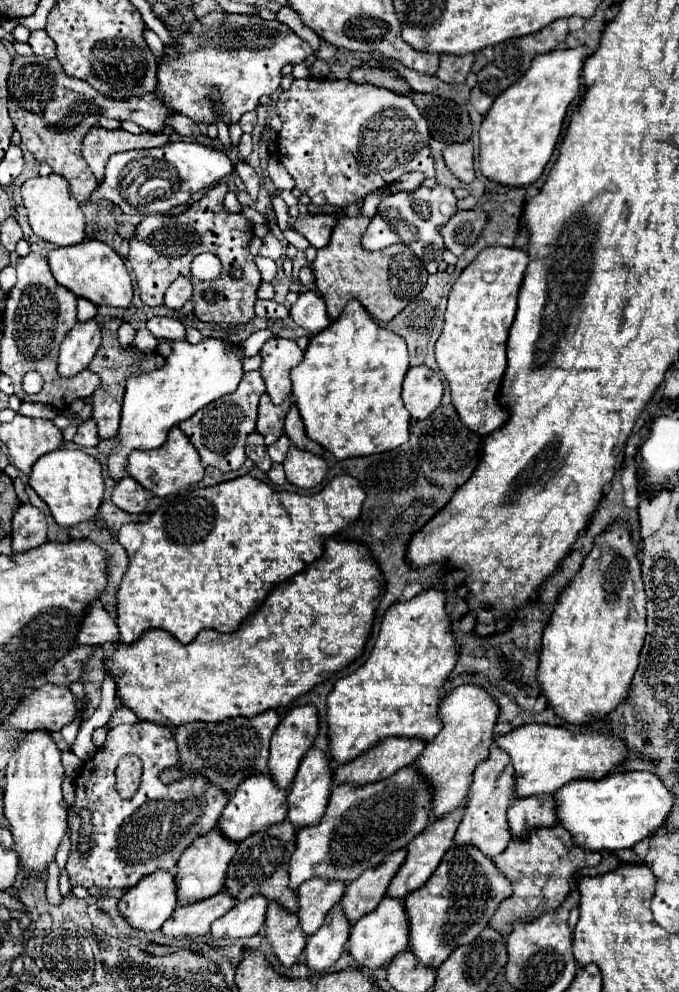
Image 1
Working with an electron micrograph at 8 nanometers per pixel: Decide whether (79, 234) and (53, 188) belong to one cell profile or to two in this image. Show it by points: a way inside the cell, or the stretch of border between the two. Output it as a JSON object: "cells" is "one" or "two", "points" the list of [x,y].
{"cells":"one","points":[[73,232]]}

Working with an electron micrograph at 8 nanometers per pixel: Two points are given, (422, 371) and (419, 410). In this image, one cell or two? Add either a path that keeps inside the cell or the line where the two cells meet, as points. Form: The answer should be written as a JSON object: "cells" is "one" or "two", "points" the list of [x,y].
{"cells":"one","points":[[421,391]]}

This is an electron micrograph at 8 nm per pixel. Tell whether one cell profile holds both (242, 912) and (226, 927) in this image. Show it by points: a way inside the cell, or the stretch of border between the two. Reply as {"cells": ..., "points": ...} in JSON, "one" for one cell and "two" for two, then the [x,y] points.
{"cells":"one","points":[[236,923]]}

